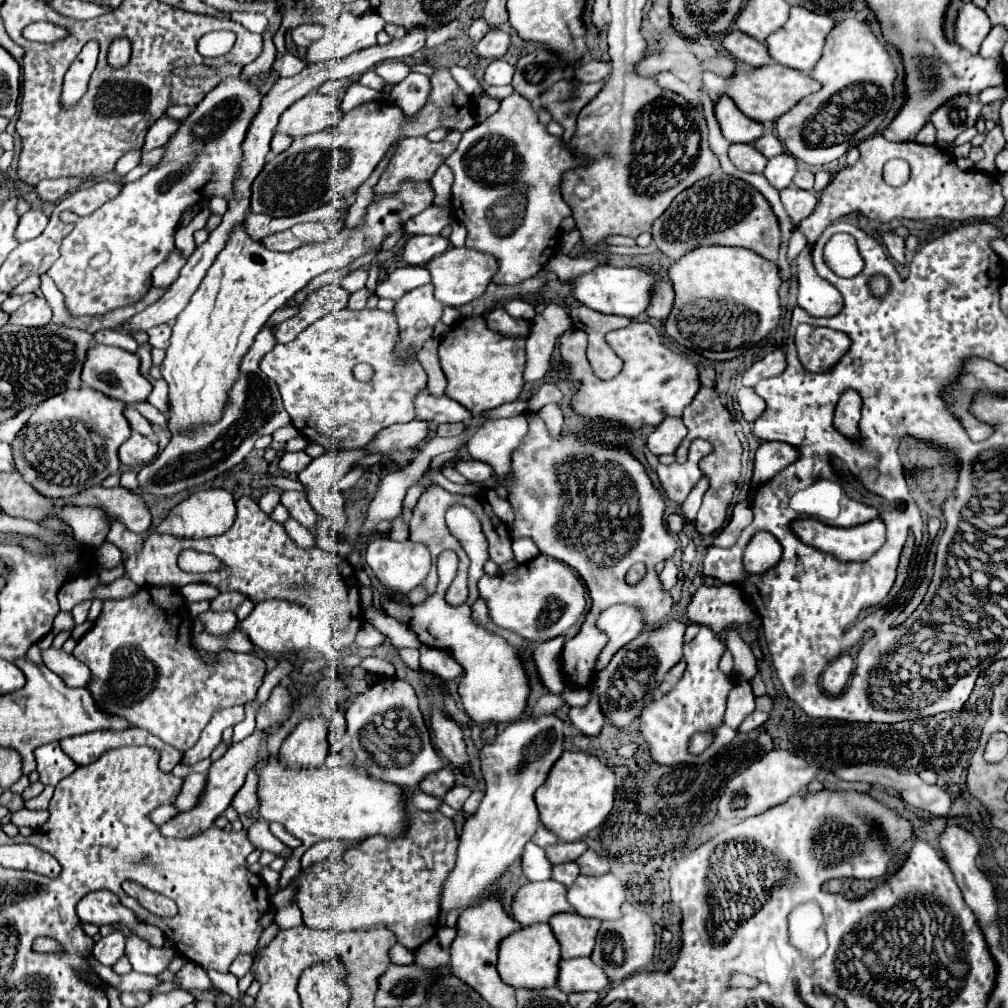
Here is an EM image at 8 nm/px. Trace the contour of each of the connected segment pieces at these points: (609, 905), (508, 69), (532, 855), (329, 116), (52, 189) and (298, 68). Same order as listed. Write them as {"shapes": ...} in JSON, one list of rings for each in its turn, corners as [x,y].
{"shapes":[[[[611,873],[601,875],[601,877],[579,877],[569,887],[567,899],[583,917],[613,921],[621,917],[625,887]]],[[[495,59],[485,69],[485,81],[489,85],[511,85],[513,79],[513,65],[503,59]]],[[[527,843],[527,855],[523,855],[523,873],[529,881],[547,881],[551,879],[553,863],[549,863],[545,851],[535,843]]],[[[309,93],[297,103],[293,103],[287,111],[283,111],[277,131],[297,139],[335,127],[337,121],[341,119],[343,119],[343,111],[337,97]]],[[[63,177],[63,179],[49,179],[37,183],[37,193],[43,201],[57,201],[61,199],[67,191],[77,189],[83,181],[79,177]]],[[[287,51],[281,59],[277,59],[277,61],[273,63],[273,67],[275,67],[281,75],[285,73],[285,77],[291,77],[291,75],[301,73],[301,71],[305,69],[305,63],[301,63],[299,57],[295,57],[295,55],[291,55],[291,53]]]]}

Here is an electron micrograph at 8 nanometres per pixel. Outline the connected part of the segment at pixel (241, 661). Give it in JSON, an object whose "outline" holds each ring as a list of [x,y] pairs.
{"outline":[[[141,587],[135,597],[131,595],[119,601],[105,599],[99,619],[95,621],[93,629],[77,643],[73,657],[91,669],[91,681],[85,685],[85,689],[93,695],[101,711],[121,715],[131,725],[151,731],[175,749],[187,751],[197,743],[213,713],[253,701],[265,675],[265,663],[255,653],[221,651],[217,655],[219,661],[209,667],[201,663],[201,659],[191,651],[189,639],[191,621],[187,617],[181,595],[173,587]]]}

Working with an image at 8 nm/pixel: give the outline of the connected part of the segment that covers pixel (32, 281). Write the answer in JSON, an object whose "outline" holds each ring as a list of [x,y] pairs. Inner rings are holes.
{"outline":[[[27,277],[17,289],[13,289],[13,295],[19,295],[19,293],[31,293],[31,291],[37,291],[39,289],[39,277]]]}

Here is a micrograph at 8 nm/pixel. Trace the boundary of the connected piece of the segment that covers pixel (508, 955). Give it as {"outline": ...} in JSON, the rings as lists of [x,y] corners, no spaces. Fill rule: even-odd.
{"outline":[[[535,923],[517,933],[511,933],[505,937],[505,941],[501,941],[497,971],[501,979],[515,989],[545,989],[557,985],[559,961],[561,951],[551,927],[547,923]]]}

